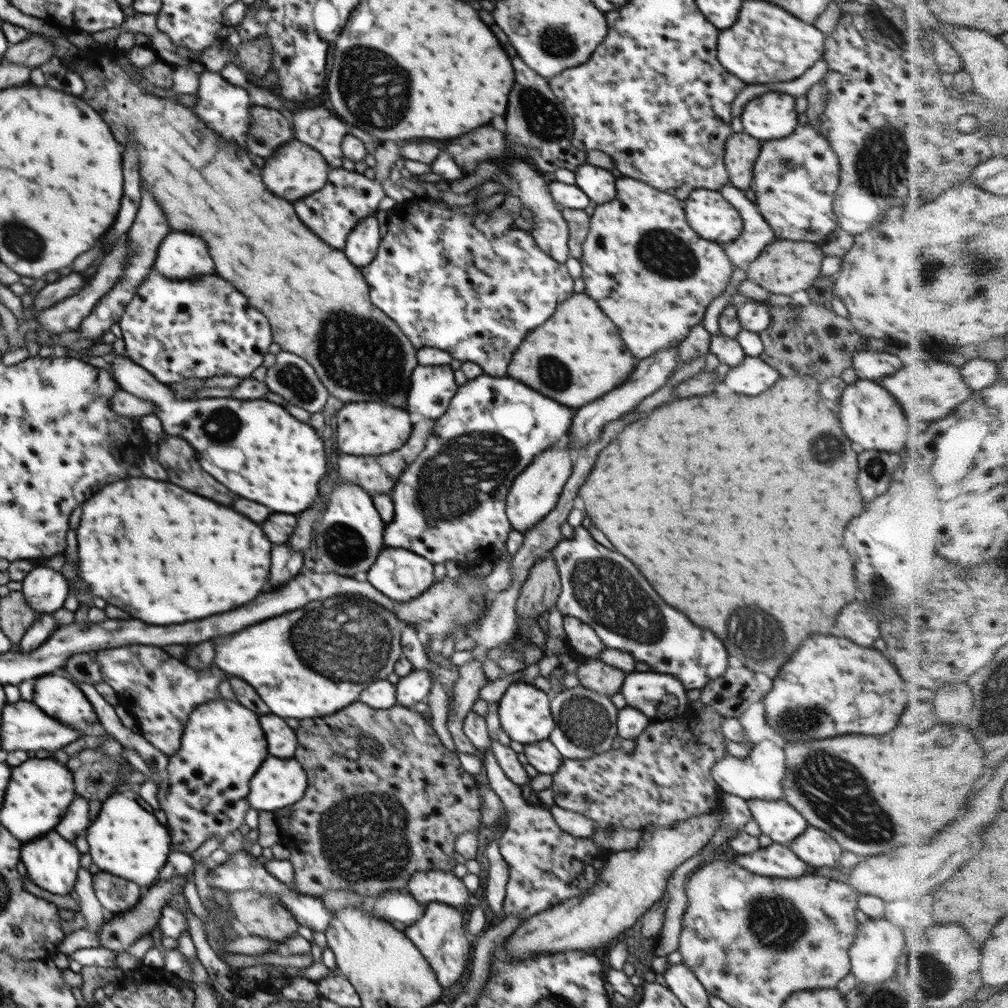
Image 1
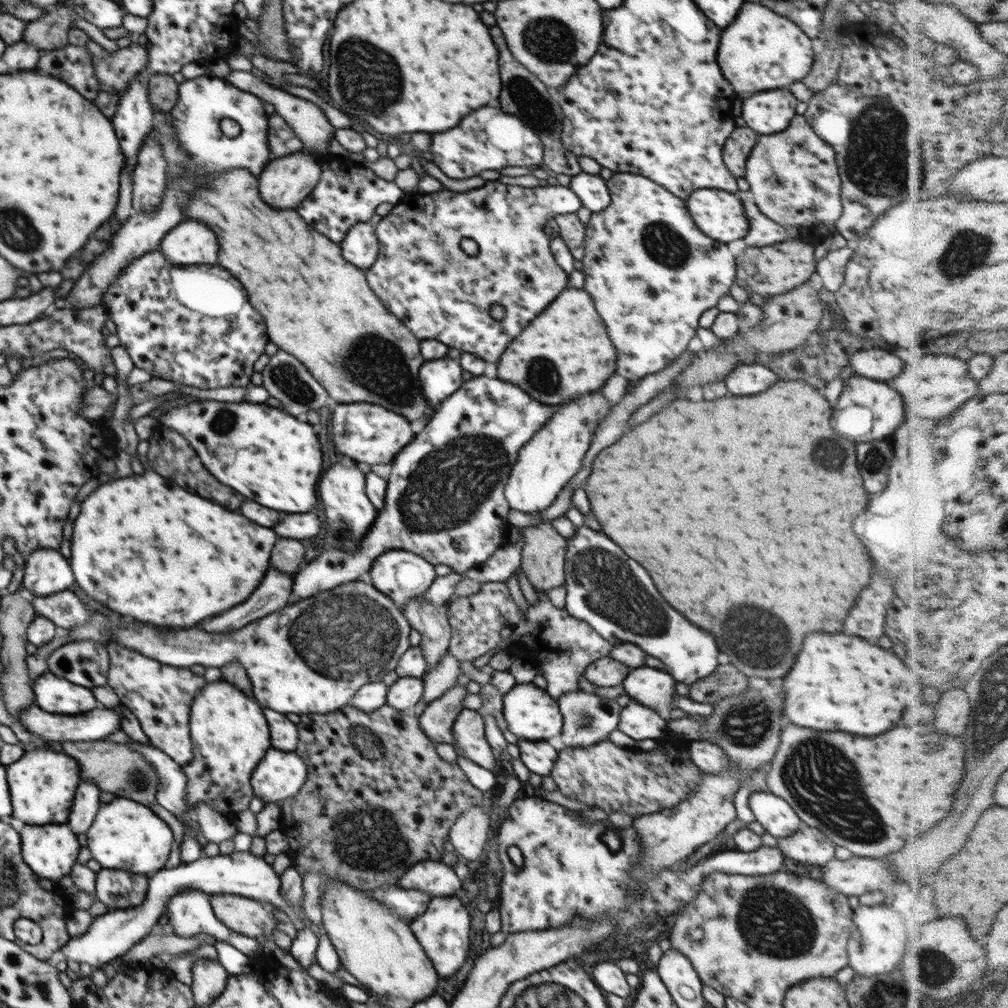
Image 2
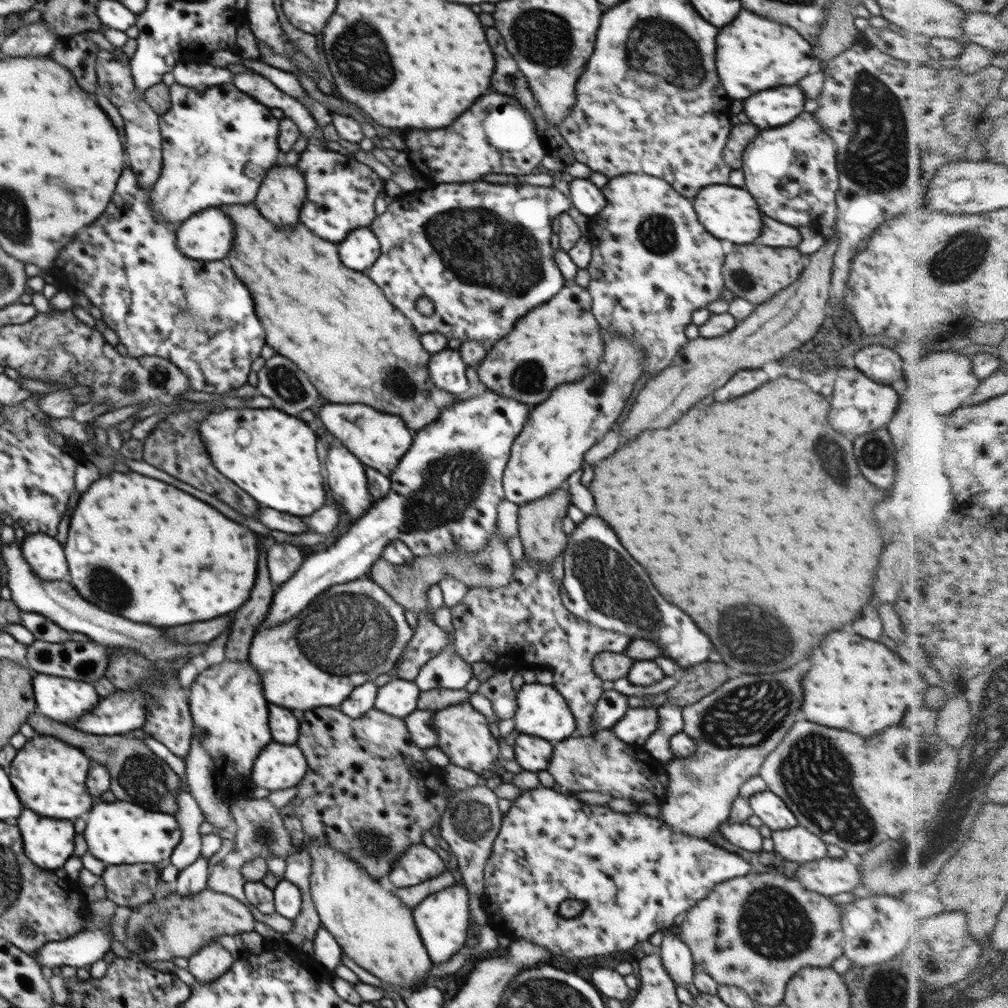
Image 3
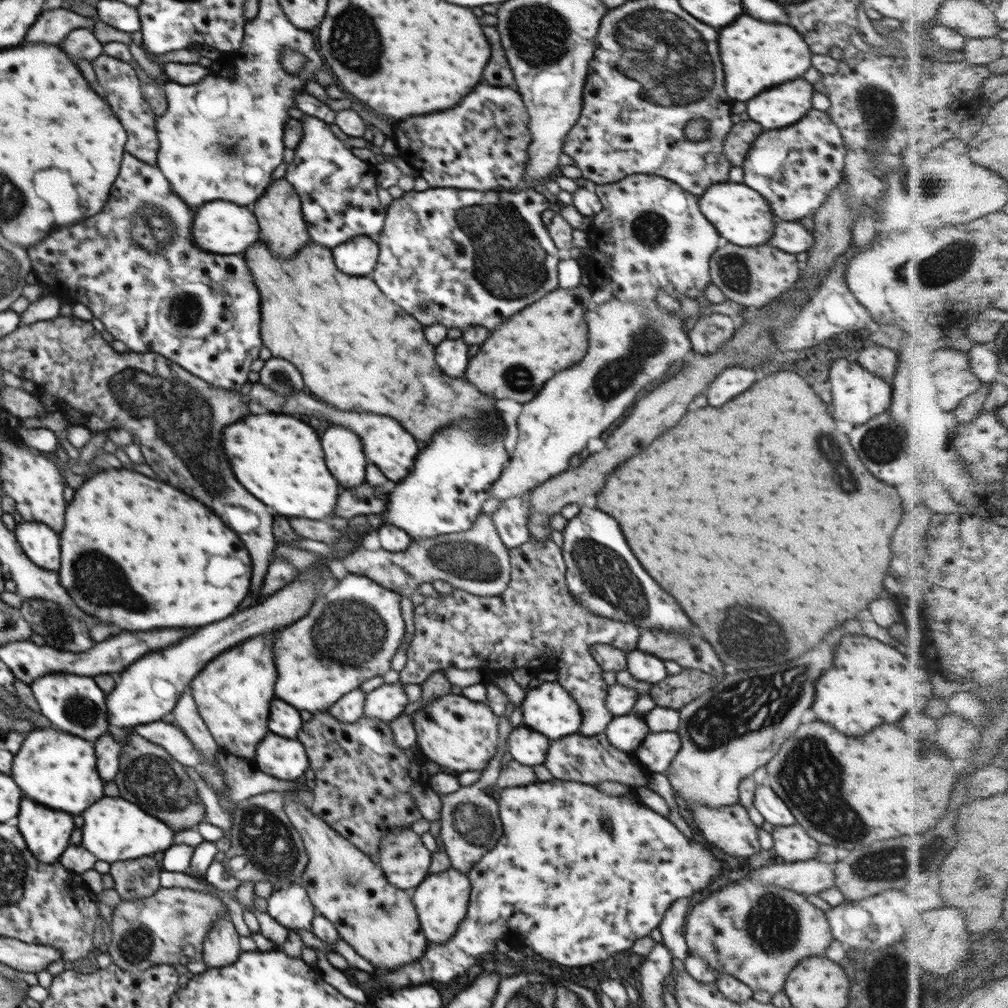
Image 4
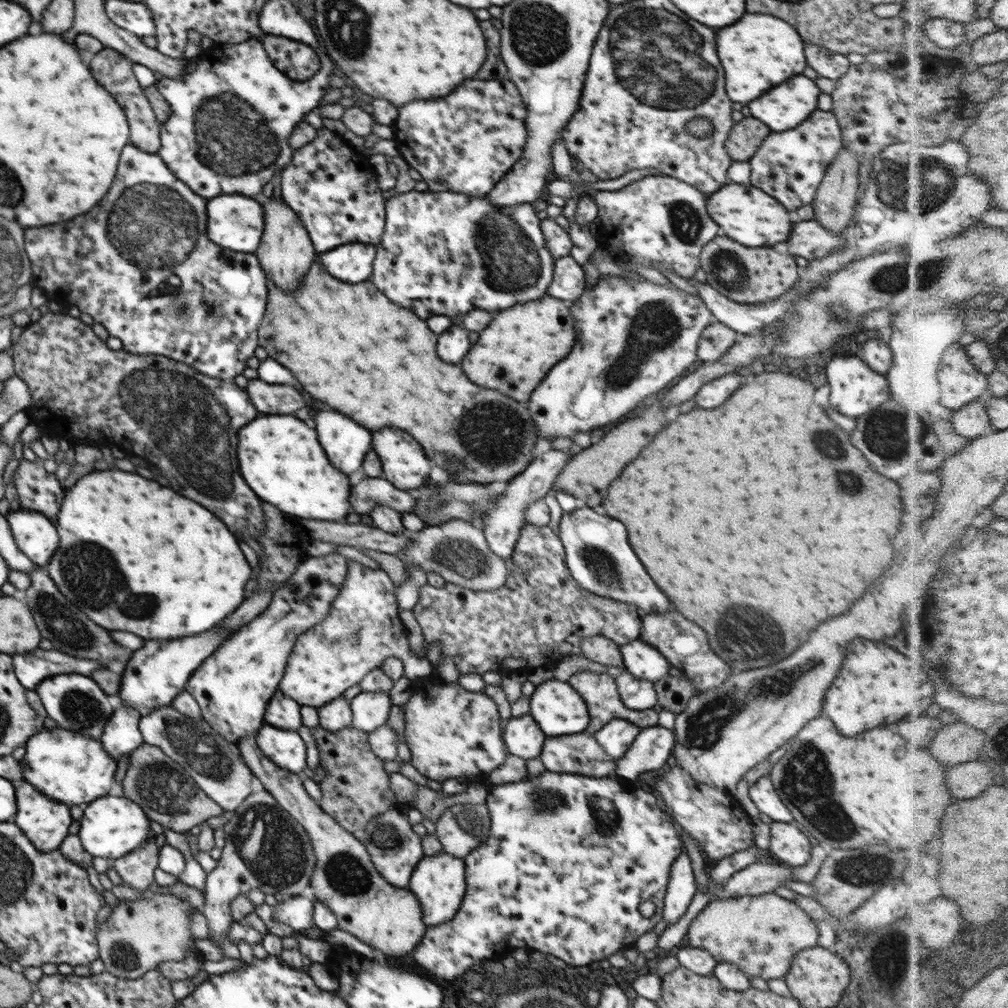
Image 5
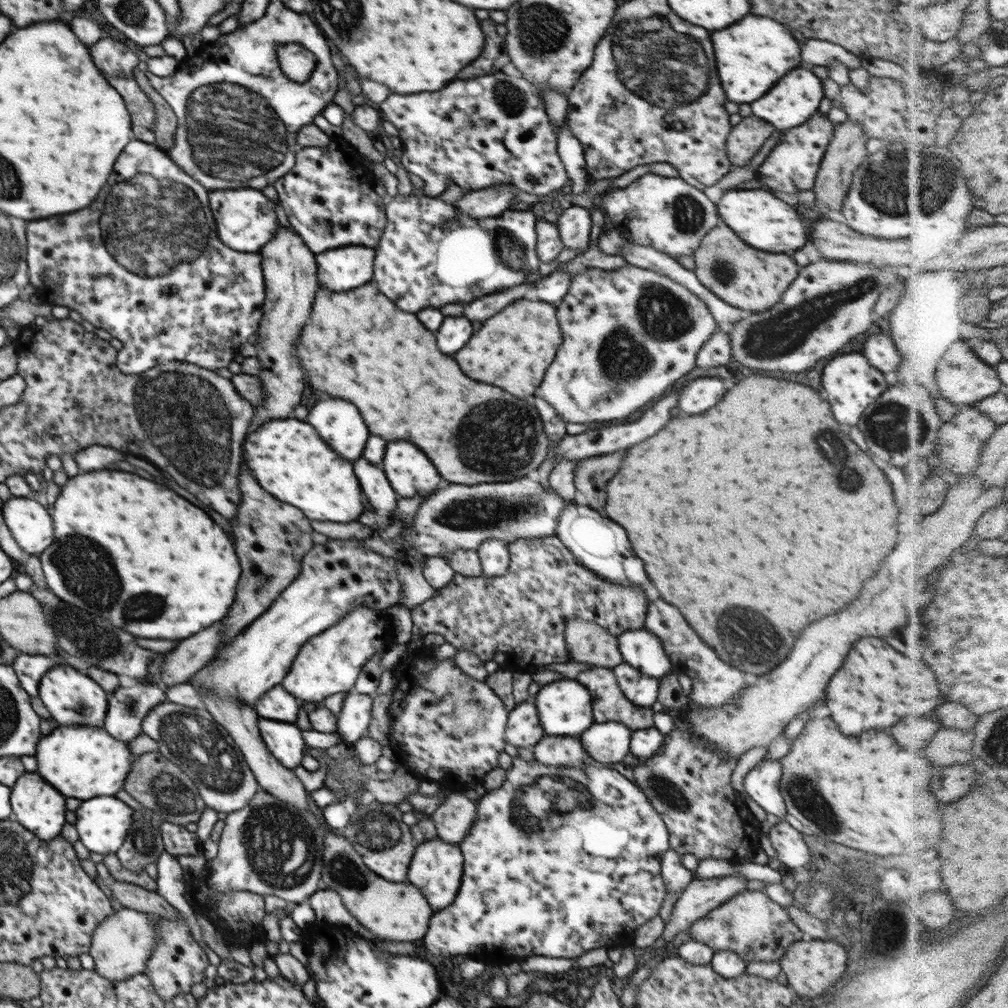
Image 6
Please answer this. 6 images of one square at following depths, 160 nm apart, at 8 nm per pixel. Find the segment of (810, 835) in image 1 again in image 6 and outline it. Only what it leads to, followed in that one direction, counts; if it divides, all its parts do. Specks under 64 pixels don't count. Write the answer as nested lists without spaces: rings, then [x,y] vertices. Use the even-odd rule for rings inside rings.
[[[776,820],[768,834],[777,859],[785,868],[801,870],[811,862],[811,850],[802,839],[802,832],[785,820]]]

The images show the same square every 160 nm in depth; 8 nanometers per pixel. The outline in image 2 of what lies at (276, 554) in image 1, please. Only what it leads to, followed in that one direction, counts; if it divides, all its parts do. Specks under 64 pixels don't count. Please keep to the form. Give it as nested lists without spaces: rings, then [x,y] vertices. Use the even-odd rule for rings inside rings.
[[[270,568],[262,584],[252,592],[246,602],[228,610],[228,614],[212,618],[202,628],[206,632],[232,632],[285,607],[291,596],[293,576],[286,574],[286,571]]]

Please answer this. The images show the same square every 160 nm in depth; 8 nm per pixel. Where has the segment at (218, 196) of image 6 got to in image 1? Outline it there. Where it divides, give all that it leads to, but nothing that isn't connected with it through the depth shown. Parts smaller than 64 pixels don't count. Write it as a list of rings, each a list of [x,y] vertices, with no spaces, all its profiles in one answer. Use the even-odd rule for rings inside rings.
[[[172,230],[158,247],[153,269],[168,279],[186,280],[216,270],[202,238]]]

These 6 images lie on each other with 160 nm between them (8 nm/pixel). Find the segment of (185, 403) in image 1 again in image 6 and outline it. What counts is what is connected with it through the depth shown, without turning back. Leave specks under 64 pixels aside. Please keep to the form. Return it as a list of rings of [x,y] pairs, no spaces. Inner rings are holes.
[[[272,420],[246,436],[244,458],[252,466],[252,476],[274,498],[300,508],[310,521],[354,523],[364,513],[360,502],[360,486],[352,472],[352,464],[342,460],[326,446],[318,432],[300,420]]]

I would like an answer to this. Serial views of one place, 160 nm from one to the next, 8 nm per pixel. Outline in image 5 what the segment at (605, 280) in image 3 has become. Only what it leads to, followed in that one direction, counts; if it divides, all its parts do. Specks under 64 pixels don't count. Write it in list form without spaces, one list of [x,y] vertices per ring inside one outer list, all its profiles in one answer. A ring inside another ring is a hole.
[[[645,176],[619,190],[597,191],[593,193],[593,199],[599,208],[597,217],[600,218],[600,228],[608,230],[613,236],[612,241],[600,244],[600,247],[607,248],[609,257],[614,259],[624,270],[629,266],[635,268],[637,264],[652,267],[652,262],[656,262],[656,264],[662,264],[662,266],[674,271],[674,274],[678,274],[682,278],[693,278],[694,272],[701,268],[702,249],[718,234],[718,224],[706,212],[707,197],[704,193],[671,176]]]

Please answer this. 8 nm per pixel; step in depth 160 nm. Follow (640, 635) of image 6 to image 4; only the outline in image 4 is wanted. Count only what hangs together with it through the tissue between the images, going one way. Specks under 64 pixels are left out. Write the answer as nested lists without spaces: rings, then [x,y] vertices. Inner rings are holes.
[[[631,650],[626,652],[627,671],[636,680],[649,683],[657,683],[668,676],[664,661],[642,650]]]

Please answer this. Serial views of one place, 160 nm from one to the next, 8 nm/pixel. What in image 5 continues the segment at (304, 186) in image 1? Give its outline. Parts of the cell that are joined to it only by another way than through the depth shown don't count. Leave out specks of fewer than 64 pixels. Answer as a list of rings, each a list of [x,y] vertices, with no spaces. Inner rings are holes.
[[[268,198],[262,204],[264,210],[264,228],[260,246],[255,252],[261,267],[265,270],[268,279],[272,278],[274,284],[280,284],[282,290],[296,290],[296,284],[304,278],[310,264],[316,260],[318,253],[313,247],[308,231],[297,214],[284,202]]]

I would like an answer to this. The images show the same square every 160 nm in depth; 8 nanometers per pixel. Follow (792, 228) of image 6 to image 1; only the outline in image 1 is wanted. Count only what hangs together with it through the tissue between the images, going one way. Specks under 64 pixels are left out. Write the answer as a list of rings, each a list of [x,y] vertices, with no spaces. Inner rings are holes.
[[[700,187],[684,201],[688,224],[700,238],[720,244],[739,238],[743,229],[742,217],[718,191]]]

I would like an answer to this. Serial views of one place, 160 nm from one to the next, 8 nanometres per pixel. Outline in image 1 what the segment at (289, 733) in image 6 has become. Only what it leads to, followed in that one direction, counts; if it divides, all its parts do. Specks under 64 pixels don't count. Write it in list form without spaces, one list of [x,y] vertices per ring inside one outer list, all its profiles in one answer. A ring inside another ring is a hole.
[[[269,756],[249,784],[249,805],[254,810],[274,811],[297,803],[308,788],[303,766],[293,758]]]

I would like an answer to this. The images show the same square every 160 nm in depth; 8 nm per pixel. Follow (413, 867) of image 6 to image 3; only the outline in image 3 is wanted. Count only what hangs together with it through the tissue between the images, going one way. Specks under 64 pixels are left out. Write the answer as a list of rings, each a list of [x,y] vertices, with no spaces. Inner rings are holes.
[[[457,882],[444,890],[429,894],[418,906],[412,909],[414,923],[433,964],[448,962],[465,946],[471,919],[468,909],[469,897],[470,894],[464,883],[461,885]]]

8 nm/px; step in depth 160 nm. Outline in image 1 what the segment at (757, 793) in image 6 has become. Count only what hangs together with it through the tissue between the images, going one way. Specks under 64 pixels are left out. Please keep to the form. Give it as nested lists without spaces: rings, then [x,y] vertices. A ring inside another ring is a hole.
[[[752,798],[747,801],[762,834],[774,843],[788,845],[807,828],[807,820],[786,800]]]

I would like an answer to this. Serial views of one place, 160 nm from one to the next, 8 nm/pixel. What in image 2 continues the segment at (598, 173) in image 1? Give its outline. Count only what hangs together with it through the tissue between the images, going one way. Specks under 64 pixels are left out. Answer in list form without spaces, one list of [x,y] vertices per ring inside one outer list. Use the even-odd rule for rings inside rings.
[[[585,172],[574,175],[569,187],[580,198],[583,206],[593,213],[604,210],[611,203],[611,196],[605,179],[598,175]]]

